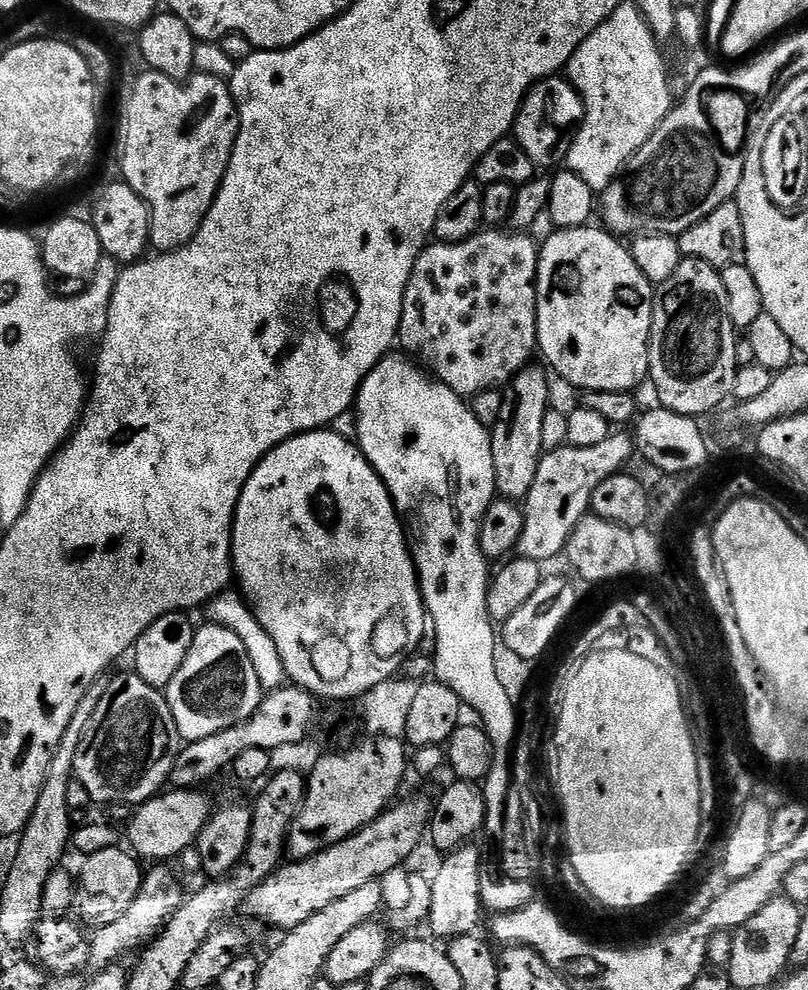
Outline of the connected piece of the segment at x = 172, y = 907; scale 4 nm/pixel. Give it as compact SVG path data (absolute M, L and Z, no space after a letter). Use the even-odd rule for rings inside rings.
M152 866L143 873L141 889L130 905L130 910L122 914L116 922L102 925L95 929L96 933L90 936L89 958L87 967L93 973L105 972L117 963L119 956L127 952L143 949L171 920L172 915L180 909L186 899L186 891L176 881L176 876L168 866ZM149 868L152 868L149 870Z

